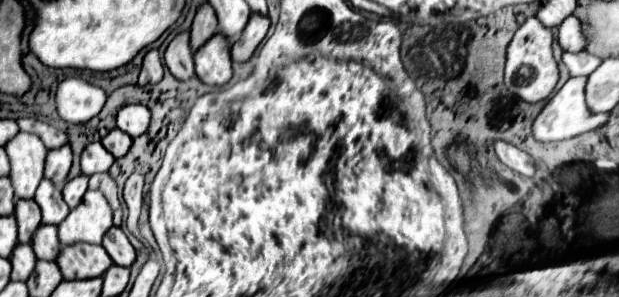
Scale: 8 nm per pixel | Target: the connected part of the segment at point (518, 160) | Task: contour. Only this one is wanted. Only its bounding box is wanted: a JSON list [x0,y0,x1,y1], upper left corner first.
[494,141,534,177]

